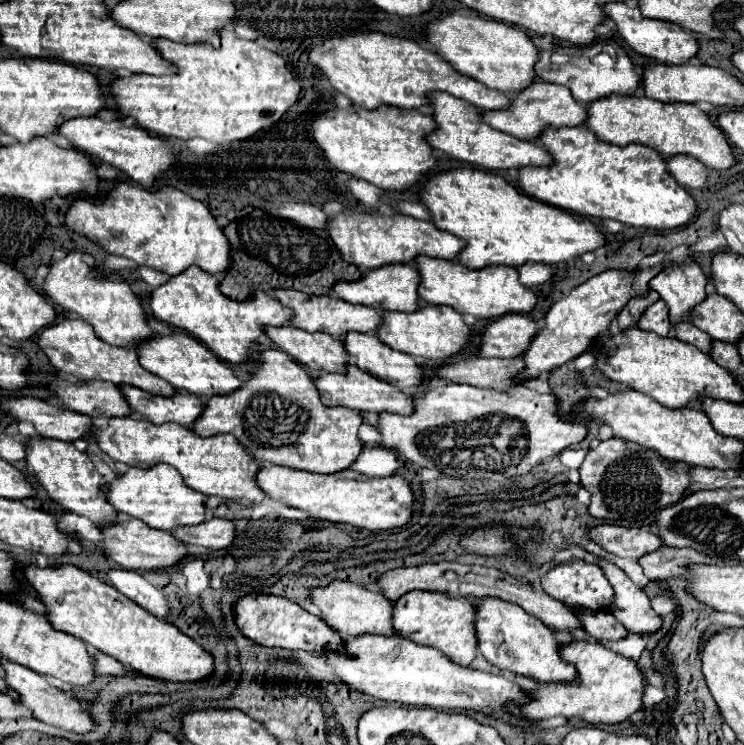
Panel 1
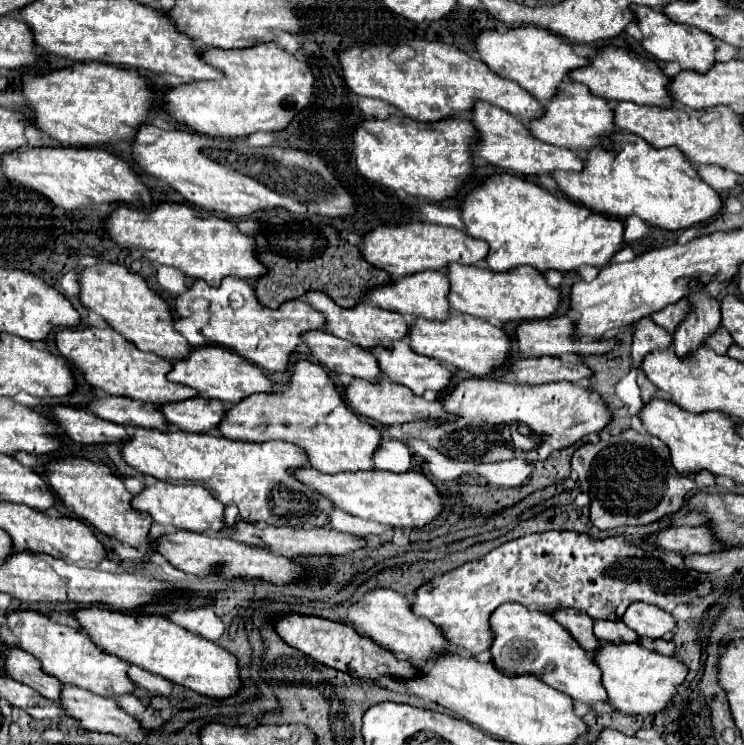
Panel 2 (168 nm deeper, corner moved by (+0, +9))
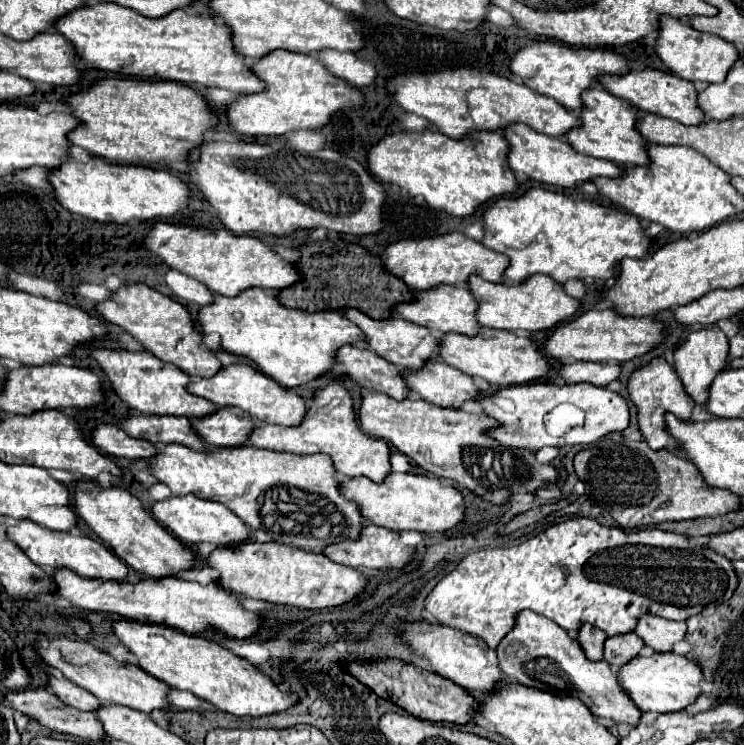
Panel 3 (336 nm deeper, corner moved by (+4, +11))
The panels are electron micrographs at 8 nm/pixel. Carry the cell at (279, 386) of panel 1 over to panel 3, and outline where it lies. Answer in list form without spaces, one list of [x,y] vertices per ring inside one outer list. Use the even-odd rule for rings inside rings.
[[[334,378],[324,388],[318,388],[314,392],[312,400],[306,406],[304,420],[298,426],[284,428],[284,426],[260,422],[256,424],[254,432],[250,432],[248,442],[256,448],[270,448],[270,450],[292,452],[292,454],[314,454],[314,452],[328,454],[338,474],[344,476],[368,476],[374,482],[382,482],[384,476],[390,472],[388,442],[380,438],[372,438],[360,430],[350,394]]]

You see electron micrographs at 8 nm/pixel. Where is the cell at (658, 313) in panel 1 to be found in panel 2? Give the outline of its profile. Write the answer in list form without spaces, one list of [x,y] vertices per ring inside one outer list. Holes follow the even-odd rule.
[[[684,298],[684,302],[676,302],[676,304],[672,304],[672,306],[666,306],[666,308],[660,310],[658,314],[652,314],[652,320],[654,320],[658,326],[666,328],[670,334],[674,334],[676,328],[680,326],[680,322],[688,316],[690,308],[692,308],[692,300],[686,300],[686,298]]]

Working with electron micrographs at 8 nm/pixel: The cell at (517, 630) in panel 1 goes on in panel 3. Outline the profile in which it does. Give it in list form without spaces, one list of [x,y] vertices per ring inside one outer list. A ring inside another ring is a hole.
[[[520,612],[520,616],[516,616],[512,632],[504,636],[496,652],[500,670],[512,682],[532,686],[556,696],[574,696],[582,700],[592,714],[610,718],[616,724],[638,724],[640,710],[618,686],[614,668],[606,660],[588,660],[578,640],[572,638],[570,632],[564,632],[564,628],[556,628],[556,624],[552,624],[548,618],[540,614],[536,616],[536,612]]]

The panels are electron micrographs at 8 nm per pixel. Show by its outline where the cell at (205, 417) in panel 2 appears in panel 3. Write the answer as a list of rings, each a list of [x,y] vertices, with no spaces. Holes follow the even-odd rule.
[[[218,408],[212,416],[202,416],[200,420],[190,420],[192,430],[208,446],[238,446],[248,442],[248,434],[254,428],[250,414],[240,408]]]

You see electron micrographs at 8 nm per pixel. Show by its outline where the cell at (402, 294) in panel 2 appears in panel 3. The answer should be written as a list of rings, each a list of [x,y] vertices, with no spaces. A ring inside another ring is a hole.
[[[440,284],[440,288],[428,290],[428,292],[416,292],[416,300],[412,304],[396,304],[396,316],[426,326],[432,332],[458,332],[458,334],[468,334],[474,336],[480,330],[480,324],[474,316],[476,312],[476,302],[472,300],[472,294],[466,286],[452,286],[452,284]]]

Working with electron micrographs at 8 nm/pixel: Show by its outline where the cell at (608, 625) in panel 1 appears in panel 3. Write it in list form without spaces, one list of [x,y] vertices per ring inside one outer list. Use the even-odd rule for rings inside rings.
[[[628,632],[624,636],[612,636],[606,640],[606,648],[604,648],[604,658],[614,666],[622,666],[624,662],[628,662],[630,658],[634,658],[640,650],[644,648],[644,642],[634,634]]]

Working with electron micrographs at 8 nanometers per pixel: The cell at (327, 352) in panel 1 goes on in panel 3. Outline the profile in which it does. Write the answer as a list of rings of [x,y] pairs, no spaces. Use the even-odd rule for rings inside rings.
[[[346,344],[336,352],[336,362],[346,368],[346,374],[360,386],[388,394],[396,400],[408,396],[408,388],[402,380],[402,372],[388,360],[376,356],[368,348]]]

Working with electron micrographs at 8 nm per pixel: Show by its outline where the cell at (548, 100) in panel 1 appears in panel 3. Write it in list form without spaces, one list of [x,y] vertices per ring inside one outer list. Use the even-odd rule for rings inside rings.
[[[600,86],[588,88],[582,92],[582,108],[576,114],[582,126],[576,126],[574,130],[568,130],[564,134],[566,142],[580,154],[604,158],[618,164],[648,164],[646,156],[646,142],[642,136],[634,130],[636,124],[636,112],[630,110],[630,104],[622,98],[612,96]]]

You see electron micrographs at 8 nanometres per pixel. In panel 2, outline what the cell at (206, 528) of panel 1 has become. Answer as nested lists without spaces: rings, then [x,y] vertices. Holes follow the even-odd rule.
[[[238,522],[236,524],[236,530],[234,534],[230,536],[234,540],[240,540],[240,542],[248,542],[250,546],[264,546],[272,552],[278,552],[278,554],[286,554],[286,556],[348,556],[360,548],[366,546],[364,538],[360,536],[352,536],[352,534],[344,534],[344,532],[338,532],[338,530],[332,530],[332,528],[312,528],[312,530],[306,530],[306,528],[292,528],[292,526],[266,526],[266,528],[258,528],[254,524],[248,524],[248,522]]]

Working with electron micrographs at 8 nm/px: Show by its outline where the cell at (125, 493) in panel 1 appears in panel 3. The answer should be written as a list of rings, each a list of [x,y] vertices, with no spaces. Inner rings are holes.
[[[170,496],[166,500],[154,502],[152,516],[176,538],[186,542],[210,542],[210,544],[238,544],[250,538],[250,528],[224,504],[216,504],[212,500],[202,500],[198,496]]]

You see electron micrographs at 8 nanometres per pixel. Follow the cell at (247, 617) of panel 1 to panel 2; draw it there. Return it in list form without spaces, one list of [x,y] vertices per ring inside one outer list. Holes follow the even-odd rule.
[[[284,616],[276,620],[276,632],[286,640],[286,644],[302,650],[306,656],[322,662],[324,666],[330,666],[340,672],[348,672],[352,678],[358,680],[372,680],[378,682],[382,676],[388,678],[402,678],[410,680],[420,674],[416,666],[412,666],[406,660],[398,660],[392,652],[378,646],[372,638],[360,636],[352,626],[330,622],[316,616]]]

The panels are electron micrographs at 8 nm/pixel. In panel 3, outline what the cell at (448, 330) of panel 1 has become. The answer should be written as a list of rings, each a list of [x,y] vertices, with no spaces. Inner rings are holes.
[[[482,328],[480,336],[460,336],[454,332],[448,332],[440,338],[438,356],[452,368],[468,374],[478,376],[492,386],[512,386],[512,384],[526,384],[536,378],[542,378],[548,372],[548,362],[538,350],[538,346],[520,334],[508,332],[508,330],[494,330],[494,328]]]

